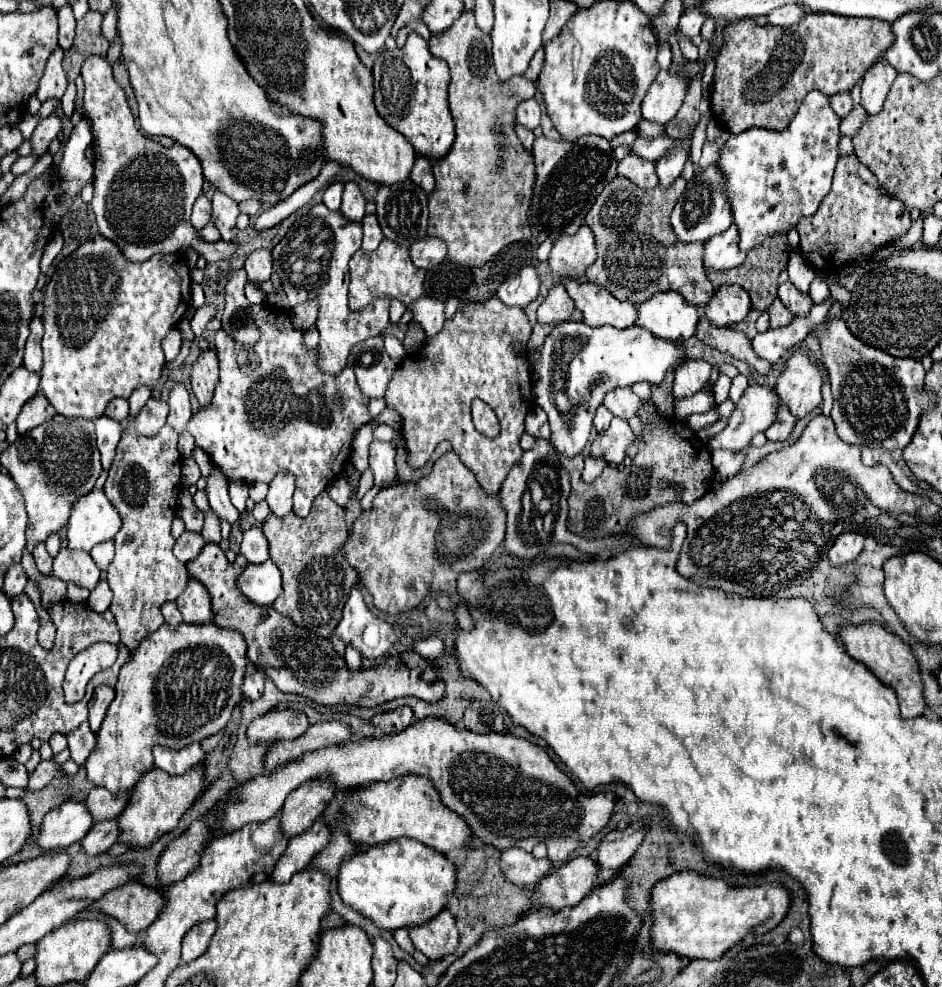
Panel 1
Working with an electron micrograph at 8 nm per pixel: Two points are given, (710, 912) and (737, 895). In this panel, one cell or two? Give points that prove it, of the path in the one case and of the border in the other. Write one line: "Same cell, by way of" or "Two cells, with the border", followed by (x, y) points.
Same cell, by way of (726, 907)

